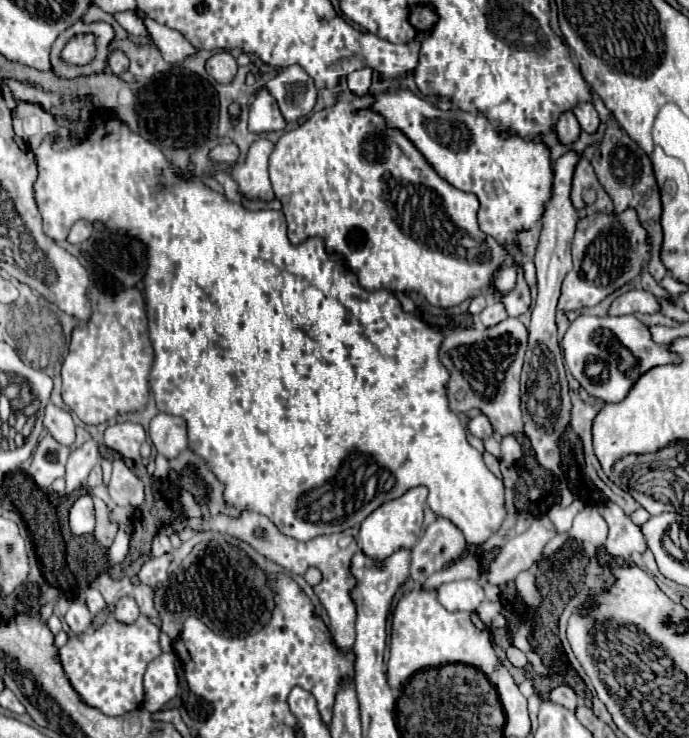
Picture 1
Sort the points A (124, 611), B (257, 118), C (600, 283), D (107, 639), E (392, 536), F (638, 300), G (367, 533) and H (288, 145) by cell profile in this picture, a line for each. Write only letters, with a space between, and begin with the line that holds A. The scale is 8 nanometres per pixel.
A
B
C
D
E G
F
H

